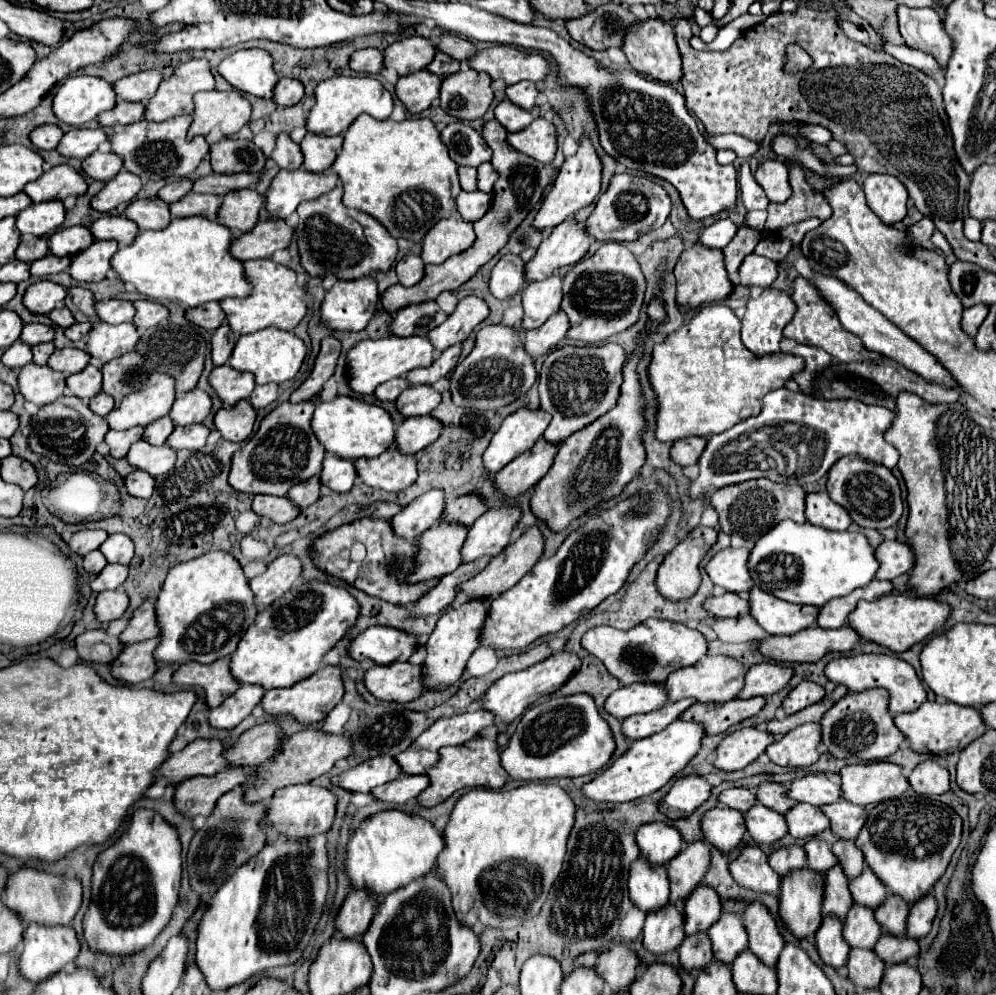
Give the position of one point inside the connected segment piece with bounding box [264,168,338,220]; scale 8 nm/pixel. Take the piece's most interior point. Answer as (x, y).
(290, 187)

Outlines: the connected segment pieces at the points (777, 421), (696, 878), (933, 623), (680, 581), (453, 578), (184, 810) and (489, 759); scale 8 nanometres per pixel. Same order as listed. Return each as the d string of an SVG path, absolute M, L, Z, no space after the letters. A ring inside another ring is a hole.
M780 388L764 396L762 410L758 416L750 416L748 420L742 420L740 424L734 424L732 428L708 436L706 448L702 456L698 458L698 476L688 486L688 496L692 500L702 498L710 486L724 488L730 484L740 484L752 478L768 478L772 482L786 482L786 484L810 484L820 480L828 468L838 462L842 456L856 454L870 462L882 464L892 470L897 465L898 452L886 440L884 432L890 428L894 420L894 412L880 408L880 406L868 406L858 400L820 400L806 396L804 392L790 392L788 388Z
M696 840L684 848L676 858L666 864L670 880L670 904L682 904L690 892L702 882L710 868L710 848L706 842Z
M898 592L880 596L878 600L872 602L860 600L860 604L856 604L856 610L852 610L848 616L848 626L858 636L862 636L862 640L870 640L892 652L906 652L916 642L936 632L946 622L948 614L950 614L948 604L942 604L934 598L918 598L908 592Z
M696 526L678 546L666 554L664 562L658 568L656 586L662 596L668 600L684 600L690 598L700 586L700 570L698 564L706 556L706 552L716 544L716 528Z
M488 556L474 560L470 564L462 564L460 568L456 568L456 572L444 576L440 580L440 584L432 590L428 590L422 600L418 600L410 612L410 616L420 618L420 616L430 616L430 614L440 614L442 608L446 608L454 598L456 598L456 586L470 580L472 576L476 576L476 572L484 570L484 564L488 564Z
M224 768L220 774L214 774L214 776L196 776L196 778L188 778L184 782L180 782L176 786L176 792L174 792L174 808L178 814L182 814L184 818L192 820L196 816L210 816L210 812L214 810L214 804L216 800L226 794L228 790L232 790L234 786L242 784L242 782L252 782L256 776L254 770L246 772L244 768Z
M478 736L464 746L440 748L440 760L428 770L428 778L430 778L430 786L424 792L420 792L416 802L420 806L432 808L462 788L488 788L490 786L490 788L498 790L506 784L508 774L500 766L500 754L498 754L496 740L486 738L486 736Z

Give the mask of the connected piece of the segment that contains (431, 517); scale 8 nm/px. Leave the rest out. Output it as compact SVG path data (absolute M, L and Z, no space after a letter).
M430 490L416 500L412 500L408 506L404 506L392 520L392 530L396 536L406 540L416 540L424 530L432 528L444 510L444 492L442 490Z

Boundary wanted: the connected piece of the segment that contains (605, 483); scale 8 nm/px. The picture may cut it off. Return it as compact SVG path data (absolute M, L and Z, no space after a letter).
M640 342L634 356L626 360L624 384L620 388L618 406L600 416L600 420L588 424L588 428L582 428L580 432L564 440L564 444L560 444L556 452L554 464L534 488L534 494L530 498L530 510L554 532L562 532L582 514L588 514L596 506L616 498L624 490L624 486L640 472L646 460L646 452L642 446L644 402L640 398L640 382L634 372L642 350L644 346Z

